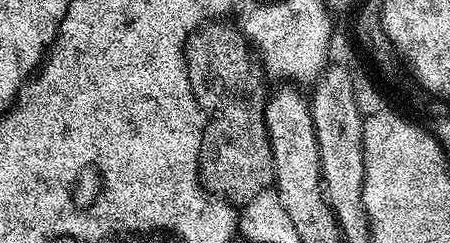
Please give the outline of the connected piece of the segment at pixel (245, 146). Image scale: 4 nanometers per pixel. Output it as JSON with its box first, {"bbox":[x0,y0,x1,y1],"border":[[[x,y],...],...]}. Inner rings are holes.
{"bbox":[186,19,275,203],"border":[[[226,19],[211,20],[186,40],[186,70],[192,83],[192,95],[204,114],[198,175],[211,193],[225,197],[231,203],[247,203],[275,184],[272,147],[266,134],[268,81],[241,28],[228,22]]]}

